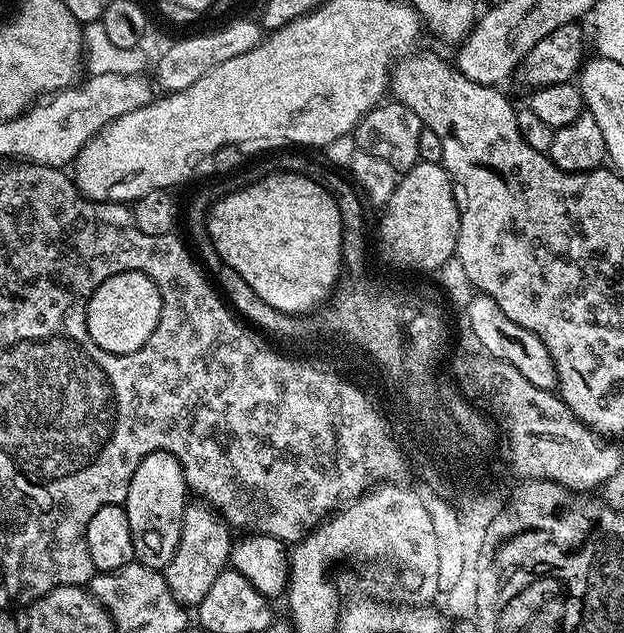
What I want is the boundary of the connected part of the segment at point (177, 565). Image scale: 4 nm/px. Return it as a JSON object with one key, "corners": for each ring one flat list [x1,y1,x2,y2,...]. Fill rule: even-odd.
{"corners":[[187,503,176,554,172,554,172,562,168,562,168,566,164,569,168,590,172,590,174,597,183,606,197,606,204,598,204,594,208,594,212,582,216,582,216,578,220,578,220,574,227,571,231,551,230,525,205,503]]}

